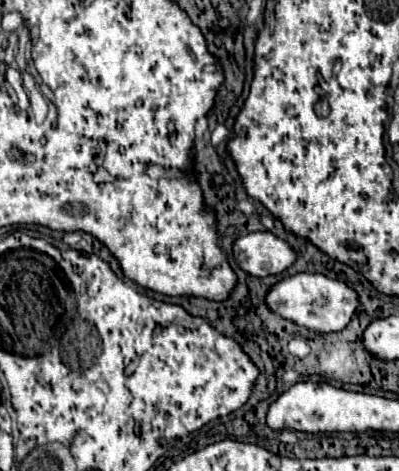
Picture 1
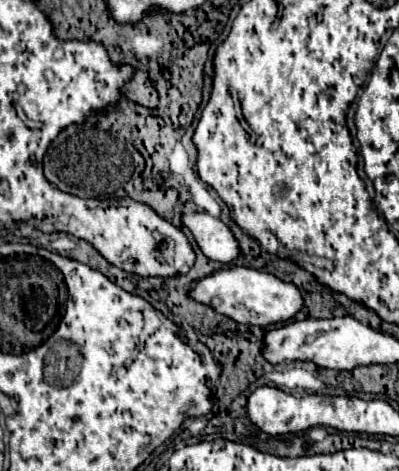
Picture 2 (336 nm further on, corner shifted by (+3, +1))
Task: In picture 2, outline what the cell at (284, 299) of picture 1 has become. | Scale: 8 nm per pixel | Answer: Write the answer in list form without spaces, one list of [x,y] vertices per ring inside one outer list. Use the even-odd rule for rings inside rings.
[[[224,268],[216,274],[210,274],[196,282],[192,288],[192,298],[212,306],[216,312],[240,322],[240,324],[258,324],[270,326],[276,322],[288,322],[304,308],[302,292],[296,284],[284,282],[274,274],[258,272],[252,268]]]

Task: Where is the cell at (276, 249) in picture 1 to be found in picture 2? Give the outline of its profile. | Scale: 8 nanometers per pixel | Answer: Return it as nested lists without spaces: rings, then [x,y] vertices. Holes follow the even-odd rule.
[[[194,212],[184,214],[184,224],[192,230],[198,246],[210,260],[228,264],[240,256],[240,244],[222,220],[206,212]]]

